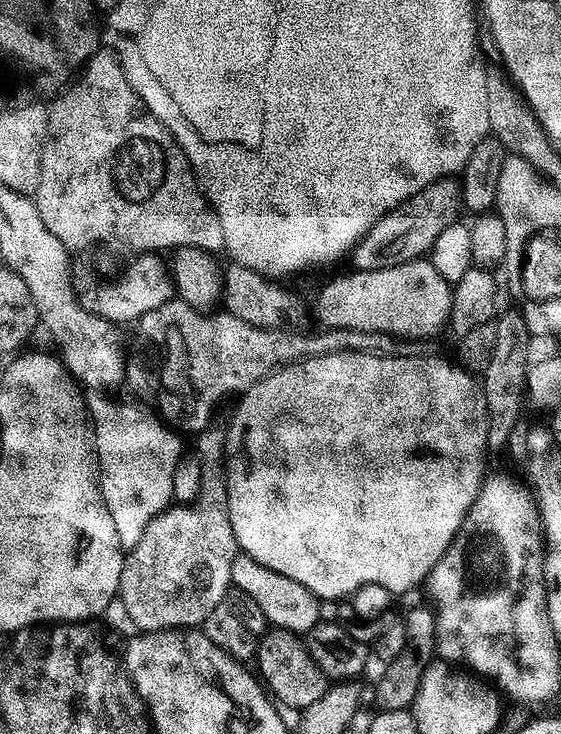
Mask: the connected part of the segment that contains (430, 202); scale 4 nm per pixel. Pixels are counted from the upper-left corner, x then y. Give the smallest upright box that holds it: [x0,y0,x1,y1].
[351,176,464,272]

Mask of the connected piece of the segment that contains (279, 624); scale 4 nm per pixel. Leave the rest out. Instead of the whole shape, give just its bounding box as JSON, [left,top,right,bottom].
[230,554,320,634]

